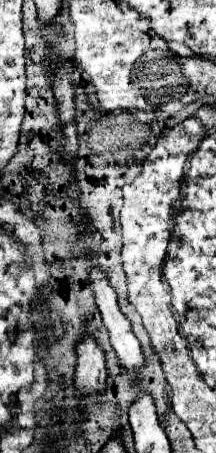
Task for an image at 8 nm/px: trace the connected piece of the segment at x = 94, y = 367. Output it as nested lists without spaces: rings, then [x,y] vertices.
[[[84,337],[78,345],[78,367],[76,367],[76,389],[78,393],[102,391],[106,383],[104,351],[92,337]]]

